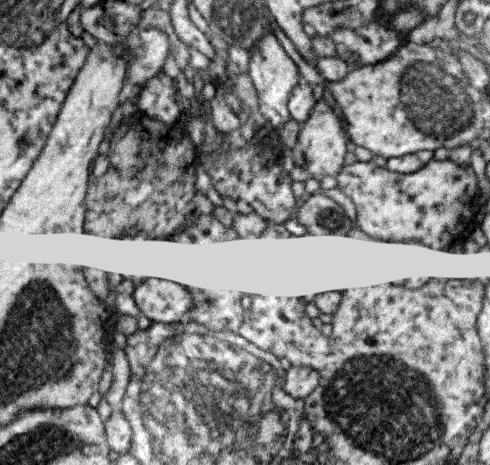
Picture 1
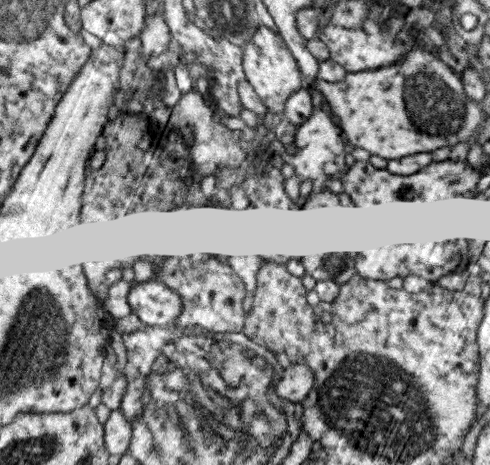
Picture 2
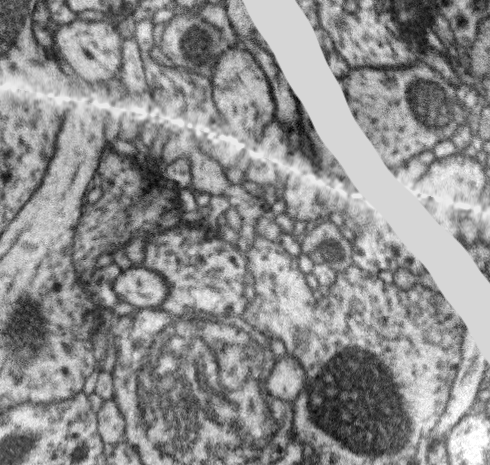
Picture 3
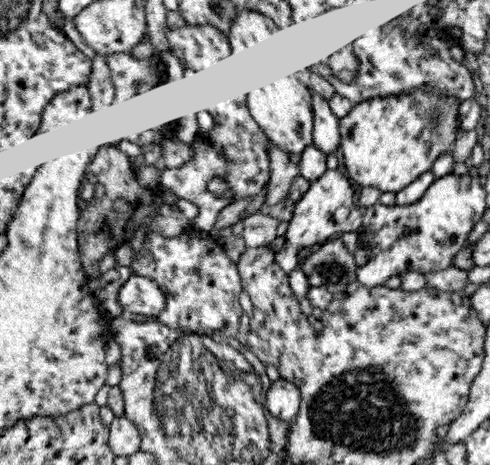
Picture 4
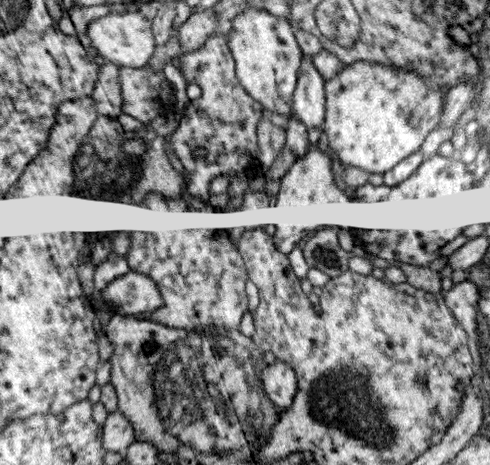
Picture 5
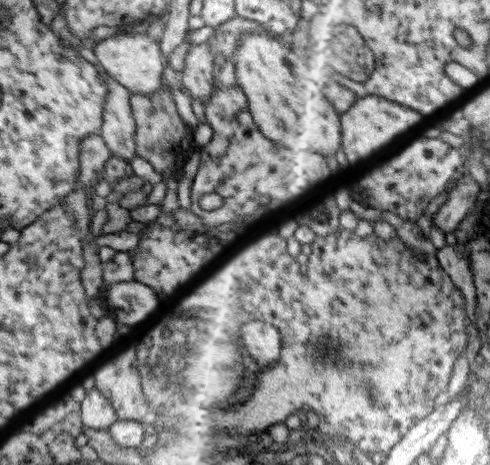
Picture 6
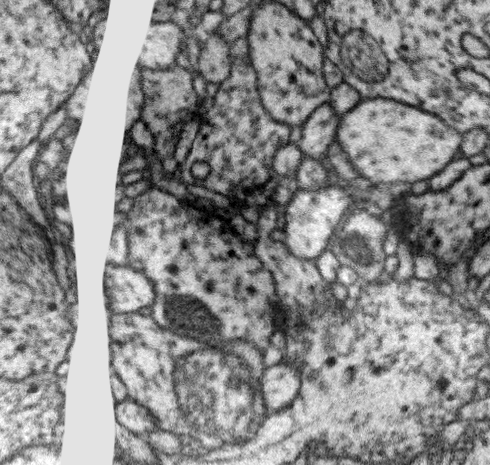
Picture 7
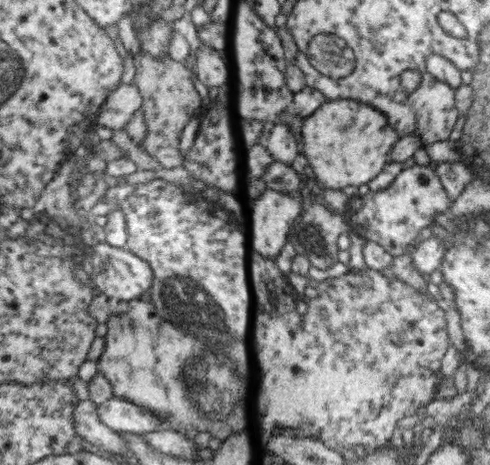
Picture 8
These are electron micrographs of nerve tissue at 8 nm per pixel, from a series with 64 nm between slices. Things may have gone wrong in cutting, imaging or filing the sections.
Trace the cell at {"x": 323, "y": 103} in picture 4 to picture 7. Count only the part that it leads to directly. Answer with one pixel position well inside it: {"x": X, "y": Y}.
{"x": 319, "y": 129}

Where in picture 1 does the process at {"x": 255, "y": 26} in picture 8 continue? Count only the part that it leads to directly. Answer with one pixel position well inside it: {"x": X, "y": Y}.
{"x": 274, "y": 72}

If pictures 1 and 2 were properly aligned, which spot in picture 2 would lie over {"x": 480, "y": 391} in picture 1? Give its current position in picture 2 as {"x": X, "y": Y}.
{"x": 481, "y": 392}

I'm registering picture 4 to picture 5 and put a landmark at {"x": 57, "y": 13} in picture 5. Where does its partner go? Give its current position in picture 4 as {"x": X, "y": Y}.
{"x": 49, "y": 6}

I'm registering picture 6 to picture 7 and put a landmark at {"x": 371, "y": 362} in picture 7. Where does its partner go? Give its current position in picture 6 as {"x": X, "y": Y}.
{"x": 341, "y": 328}

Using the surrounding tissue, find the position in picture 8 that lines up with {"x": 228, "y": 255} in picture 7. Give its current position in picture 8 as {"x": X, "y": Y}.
{"x": 226, "y": 243}

